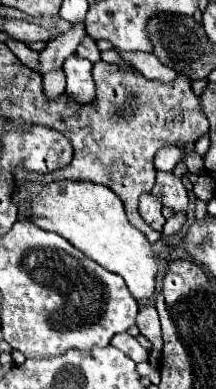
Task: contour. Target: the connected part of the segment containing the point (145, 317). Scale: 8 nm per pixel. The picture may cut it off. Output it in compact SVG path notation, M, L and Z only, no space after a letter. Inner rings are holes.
M144 305L138 311L138 321L136 321L140 333L152 343L152 351L162 349L162 333L160 333L160 321L154 305Z

